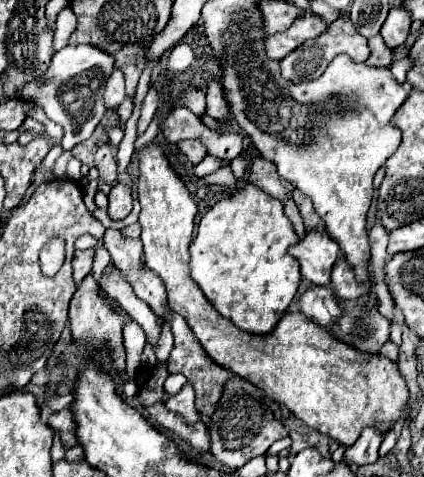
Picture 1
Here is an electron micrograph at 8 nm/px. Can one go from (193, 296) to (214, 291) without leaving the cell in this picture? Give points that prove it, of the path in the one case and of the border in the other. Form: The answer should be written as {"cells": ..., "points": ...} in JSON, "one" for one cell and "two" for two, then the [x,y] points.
{"cells":"two","points":[[192,241],[189,247],[191,277],[199,285],[205,297],[211,302],[211,305],[223,317],[233,321],[239,329],[250,333]]}

